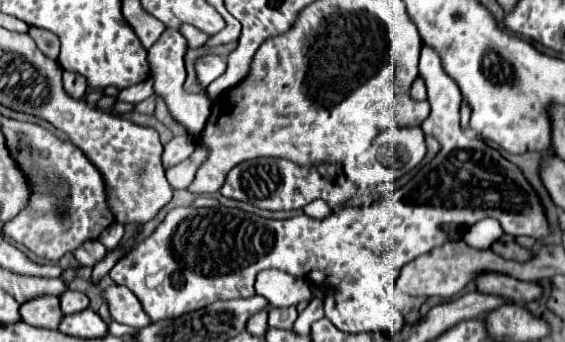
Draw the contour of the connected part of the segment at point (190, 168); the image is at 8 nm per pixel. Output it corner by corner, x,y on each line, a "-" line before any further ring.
196,146
194,154
188,160
166,170
166,178
168,178
170,186
172,188
186,188
194,180
194,174
204,160
206,160
206,150
202,146

